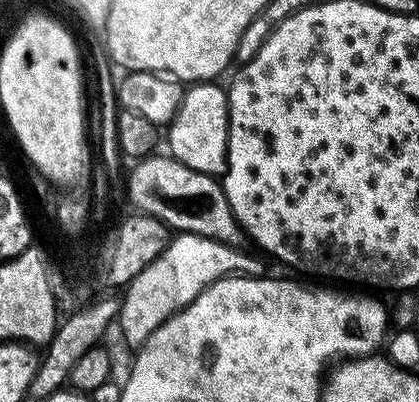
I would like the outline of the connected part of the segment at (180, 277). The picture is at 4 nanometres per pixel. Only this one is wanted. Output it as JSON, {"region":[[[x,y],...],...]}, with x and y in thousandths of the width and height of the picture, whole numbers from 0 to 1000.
{"region":[[[427,582],[411,590],[399,614],[375,637],[375,647],[365,647],[298,711],[303,734],[291,734],[289,741],[279,821],[284,811],[296,846],[315,866],[337,863],[351,853],[365,826],[375,826],[375,816],[384,816],[384,806],[394,806],[394,796],[403,796],[425,771],[437,771],[453,751],[470,746],[470,736],[480,736],[484,719],[508,709],[520,692],[568,687],[625,697],[637,682],[637,662],[625,652],[630,644],[606,642],[599,632],[578,632],[580,627],[578,619],[542,612],[535,602],[511,602],[506,592],[482,592],[468,582]]]}

